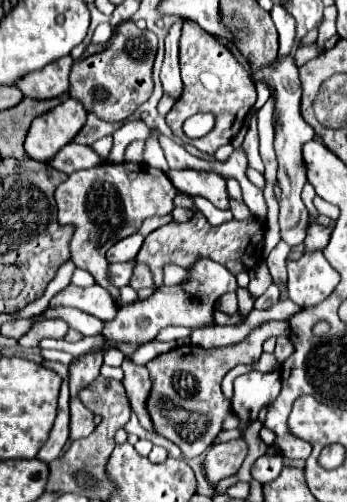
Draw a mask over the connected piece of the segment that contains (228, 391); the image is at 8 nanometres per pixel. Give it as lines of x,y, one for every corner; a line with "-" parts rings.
235,366
225,378
223,378
223,394
225,394
225,398
233,398
233,380
239,376
239,374
245,374
245,372
249,372
249,370
253,370
253,368
249,368
249,366

